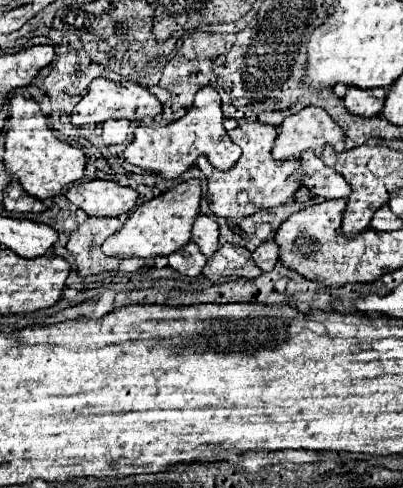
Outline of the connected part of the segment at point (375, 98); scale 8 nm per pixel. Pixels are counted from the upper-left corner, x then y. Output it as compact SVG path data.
M347 89L343 99L349 113L359 117L375 117L385 103L385 89Z

